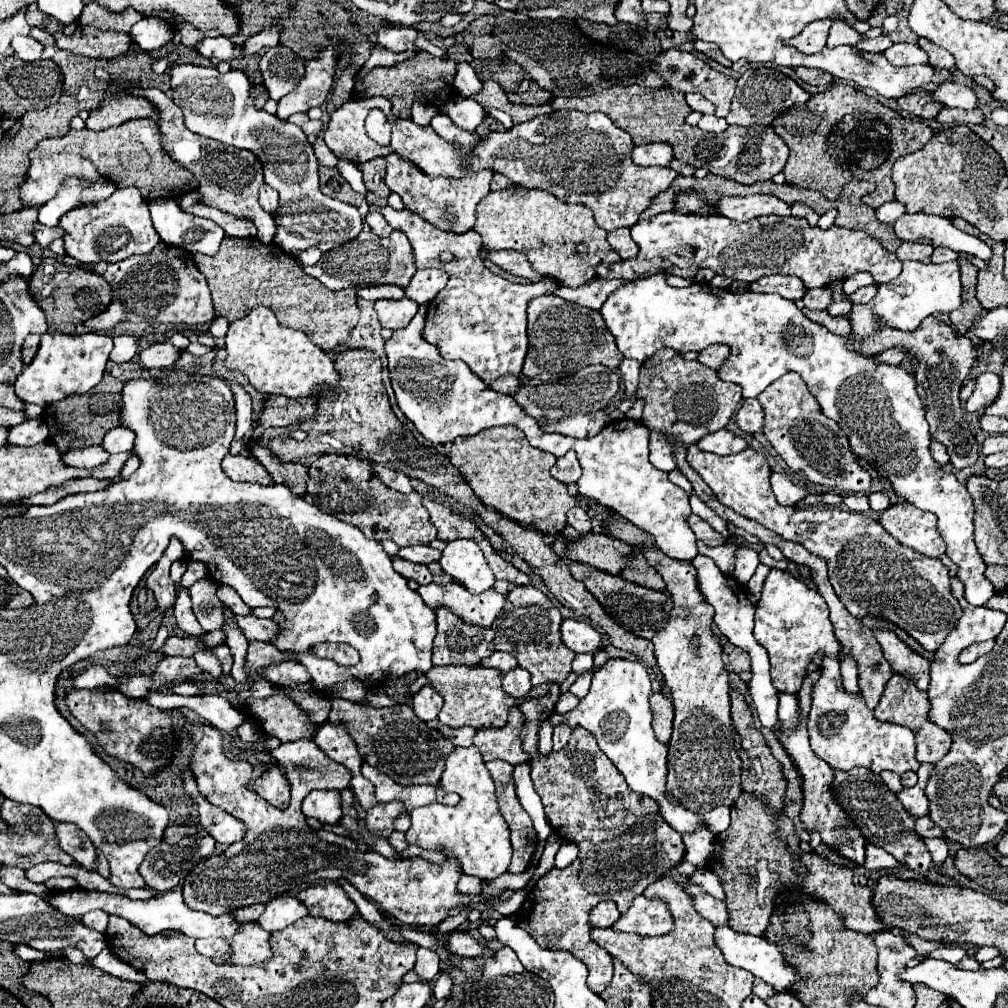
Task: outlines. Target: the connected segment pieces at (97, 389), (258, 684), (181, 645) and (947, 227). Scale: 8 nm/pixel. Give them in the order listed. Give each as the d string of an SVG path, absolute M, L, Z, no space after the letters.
M135 361L129 363L107 363L105 375L101 379L99 385L95 385L89 393L83 395L69 395L49 407L43 409L43 423L49 427L49 441L53 441L53 445L65 453L65 449L79 449L79 447L91 447L91 445L99 445L103 441L103 435L117 427L117 413L121 407L121 389L125 385L125 381L141 377L141 367Z
M255 681L251 685L251 697L257 697L257 699L267 699L273 695L273 685L269 681Z
M169 637L165 643L163 643L163 647L159 647L157 649L157 653L161 653L161 655L165 655L165 657L169 657L169 655L181 655L181 657L193 657L193 653L197 651L197 649L205 649L195 637Z
M905 213L893 223L893 231L901 241L925 243L931 247L947 247L951 251L969 253L984 261L988 261L993 255L991 248L986 243L981 243L981 239L955 229L949 219L937 215Z

